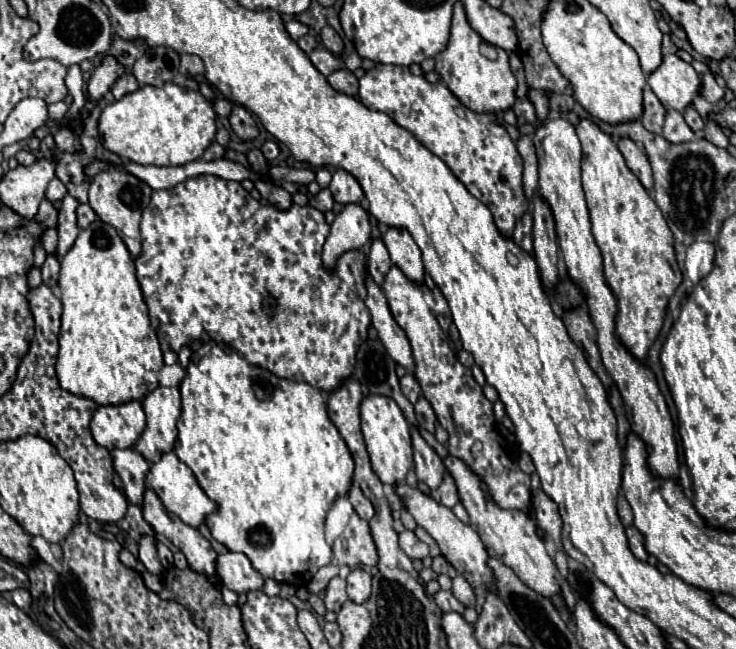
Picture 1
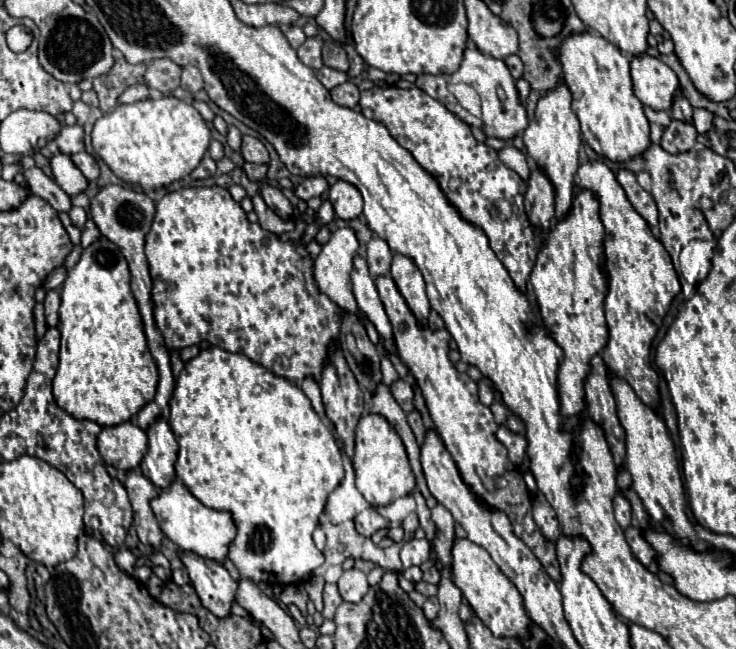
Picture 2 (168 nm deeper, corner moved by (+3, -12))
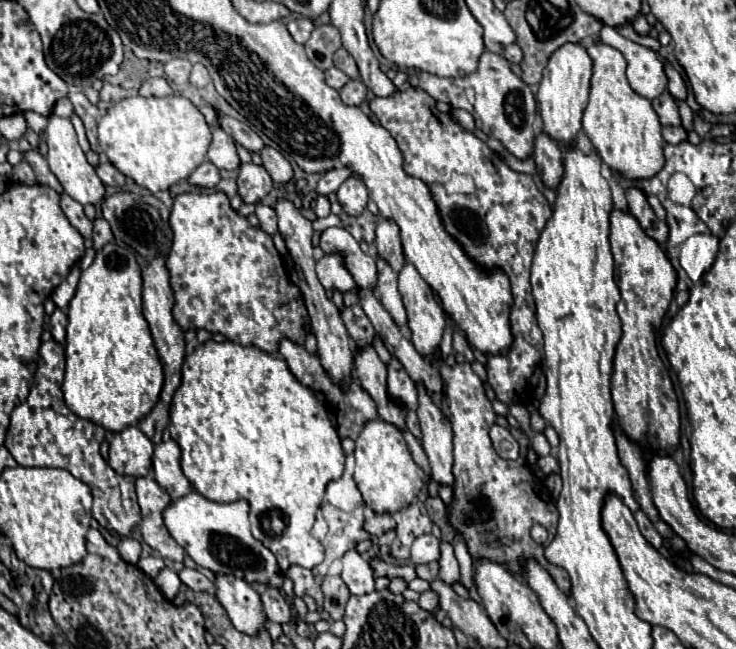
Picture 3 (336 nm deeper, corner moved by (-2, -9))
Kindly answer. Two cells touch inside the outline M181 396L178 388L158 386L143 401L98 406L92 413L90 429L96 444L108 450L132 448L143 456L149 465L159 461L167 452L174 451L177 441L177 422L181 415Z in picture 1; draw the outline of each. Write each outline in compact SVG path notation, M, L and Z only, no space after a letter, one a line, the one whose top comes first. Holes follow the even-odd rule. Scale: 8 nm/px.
M158 386L147 394L142 401L143 410L146 415L146 425L144 425L141 437L136 440L135 451L143 456L149 465L159 461L161 456L167 452L174 451L177 441L177 422L181 415L181 396L178 388Z
M142 401L98 406L92 413L90 429L96 444L108 450L134 449L146 425Z

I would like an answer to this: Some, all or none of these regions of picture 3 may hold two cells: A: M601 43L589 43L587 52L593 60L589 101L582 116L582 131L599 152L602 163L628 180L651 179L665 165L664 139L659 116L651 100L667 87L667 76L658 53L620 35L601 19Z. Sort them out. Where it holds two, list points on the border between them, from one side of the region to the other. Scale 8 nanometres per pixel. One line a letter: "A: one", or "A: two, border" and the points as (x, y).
A: two, border (601, 42), (613, 46), (621, 53), (626, 63), (625, 76), (628, 84), (650, 100)

